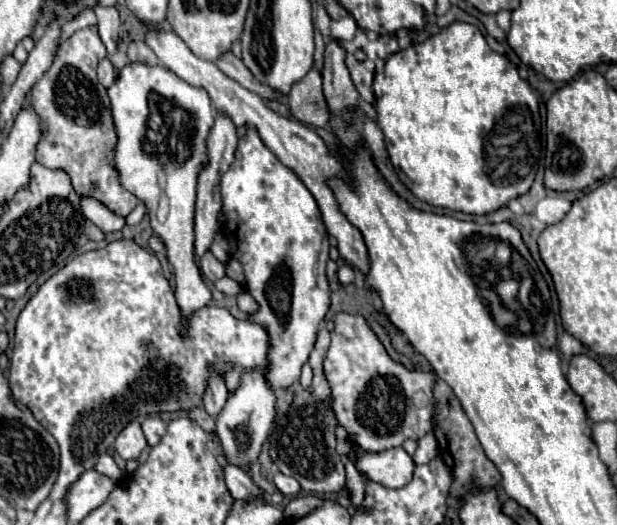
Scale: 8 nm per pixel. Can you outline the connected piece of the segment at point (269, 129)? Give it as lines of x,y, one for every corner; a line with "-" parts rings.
150,29
148,35
146,35
146,45
156,53
156,57
160,59
160,63
166,69
176,73
180,79
184,79
190,85
202,87
210,95
210,101
212,101
214,109
222,111
222,115
230,115
230,119
234,119
236,127
252,125
252,127
258,129
262,143
266,143
266,147
270,147
270,151
274,151
274,155
278,155
280,163
290,167
302,179
302,183
308,187
308,191
314,195
328,233
338,239
340,257
348,265
358,267
362,273
366,273
368,271
368,255
366,255
366,245
364,245
362,233
356,227
352,227
348,223
348,219
340,213
340,209
336,205
336,199
334,199
334,193
326,185
326,181
330,177
346,177
346,171
342,169
338,159
334,155
330,155
324,141
312,129
308,129
304,123
282,117
280,113
272,111
264,103
264,99
260,95
254,95
254,91
246,91
240,83
236,83
234,79
224,75
212,61
196,57
174,31
170,31
170,29

